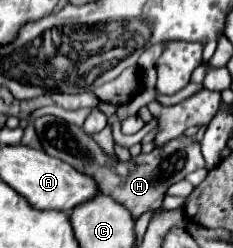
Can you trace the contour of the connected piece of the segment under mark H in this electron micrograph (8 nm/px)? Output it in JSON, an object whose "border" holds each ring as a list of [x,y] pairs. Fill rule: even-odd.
{"border":[[[54,115],[34,119],[34,127],[36,127],[36,135],[42,143],[42,149],[48,155],[70,163],[72,167],[76,167],[78,171],[84,171],[86,175],[92,175],[100,183],[100,191],[104,195],[110,195],[112,199],[116,199],[118,203],[128,207],[132,211],[132,215],[136,215],[136,217],[140,217],[144,211],[162,209],[162,199],[164,199],[166,189],[172,183],[182,181],[188,173],[204,167],[200,143],[186,135],[180,135],[180,137],[168,141],[164,147],[156,147],[146,157],[138,155],[138,157],[134,157],[132,163],[122,163],[120,159],[106,157],[104,151],[96,145],[96,141],[88,133],[84,133],[84,129],[70,125]]]}

